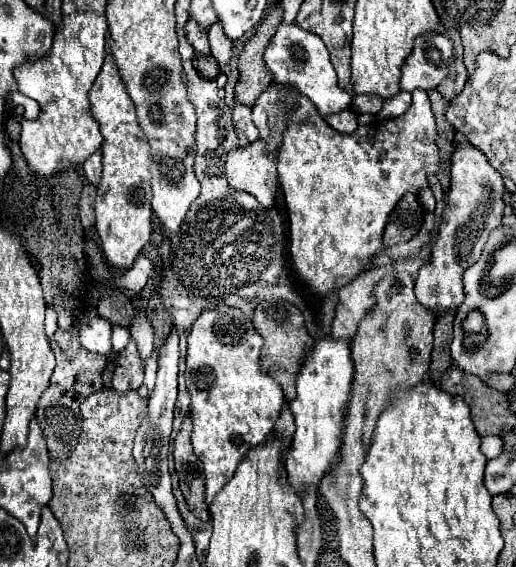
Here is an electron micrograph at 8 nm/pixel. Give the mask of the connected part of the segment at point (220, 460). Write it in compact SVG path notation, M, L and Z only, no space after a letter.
M232 306L204 310L190 328L184 374L194 422L192 446L204 466L208 504L234 476L242 456L270 436L284 404L282 388L260 368L262 346L252 318Z

